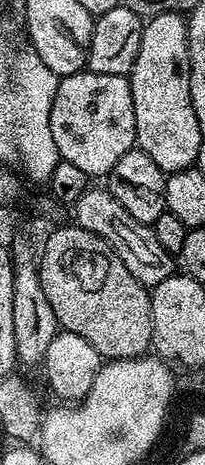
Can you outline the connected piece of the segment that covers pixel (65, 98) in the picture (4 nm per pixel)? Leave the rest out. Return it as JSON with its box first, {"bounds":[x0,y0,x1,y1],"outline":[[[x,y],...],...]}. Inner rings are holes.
{"bounds":[50,71,138,179],"outline":[[[83,71],[61,78],[52,99],[50,122],[59,158],[80,167],[91,179],[105,178],[120,163],[120,155],[135,148],[138,140],[129,76]]]}

